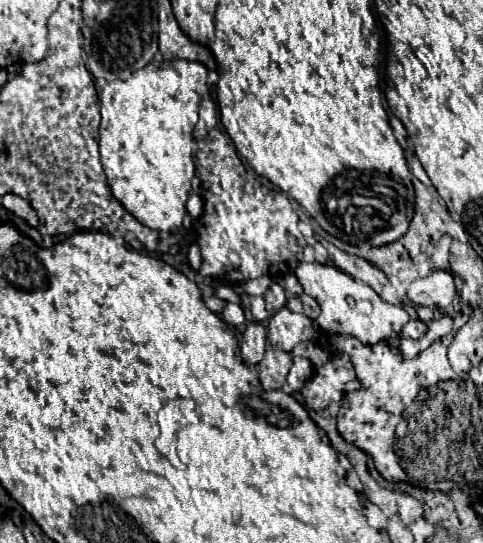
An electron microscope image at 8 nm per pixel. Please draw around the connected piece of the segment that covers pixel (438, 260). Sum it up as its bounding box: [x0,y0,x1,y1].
[433,236,451,270]

